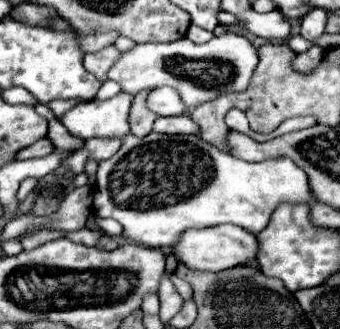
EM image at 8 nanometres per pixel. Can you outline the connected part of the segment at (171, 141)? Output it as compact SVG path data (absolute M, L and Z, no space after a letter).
M117 93L105 101L79 103L61 117L61 123L81 139L91 137L121 137L123 145L111 159L99 163L99 185L95 191L93 209L99 217L111 217L123 225L123 237L131 243L141 243L147 247L171 247L187 229L215 227L221 223L239 225L251 233L261 233L271 213L281 203L313 203L313 193L307 181L307 173L299 169L291 159L267 159L261 163L245 163L217 149L215 145L203 141L199 135L155 135L153 137L131 137L129 133L129 109L133 103L131 93Z

